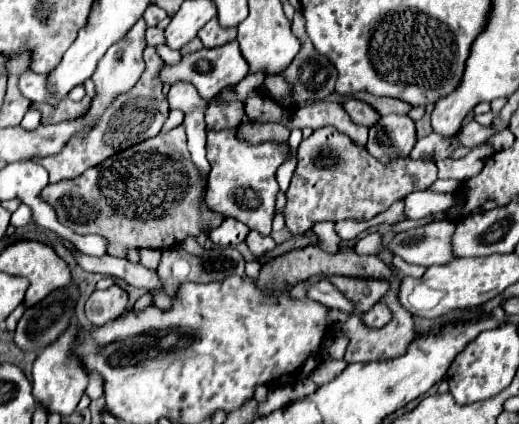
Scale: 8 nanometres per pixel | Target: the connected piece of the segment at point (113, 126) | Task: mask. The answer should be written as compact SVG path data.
M148 45L144 49L144 63L146 63L144 73L140 75L140 79L132 87L132 91L118 95L116 103L112 103L112 107L108 107L108 111L104 111L104 115L100 119L96 119L96 127L92 127L92 131L88 131L88 135L84 135L84 139L72 139L72 143L68 143L68 147L64 147L64 151L60 151L60 155L50 155L48 159L32 159L34 163L40 163L42 167L46 167L46 171L50 173L50 183L58 183L62 179L74 179L74 177L82 175L88 167L96 167L104 159L112 157L116 151L124 151L126 147L132 147L132 145L160 133L160 129L168 117L166 95L158 81L158 71L164 61L158 57L156 49Z

